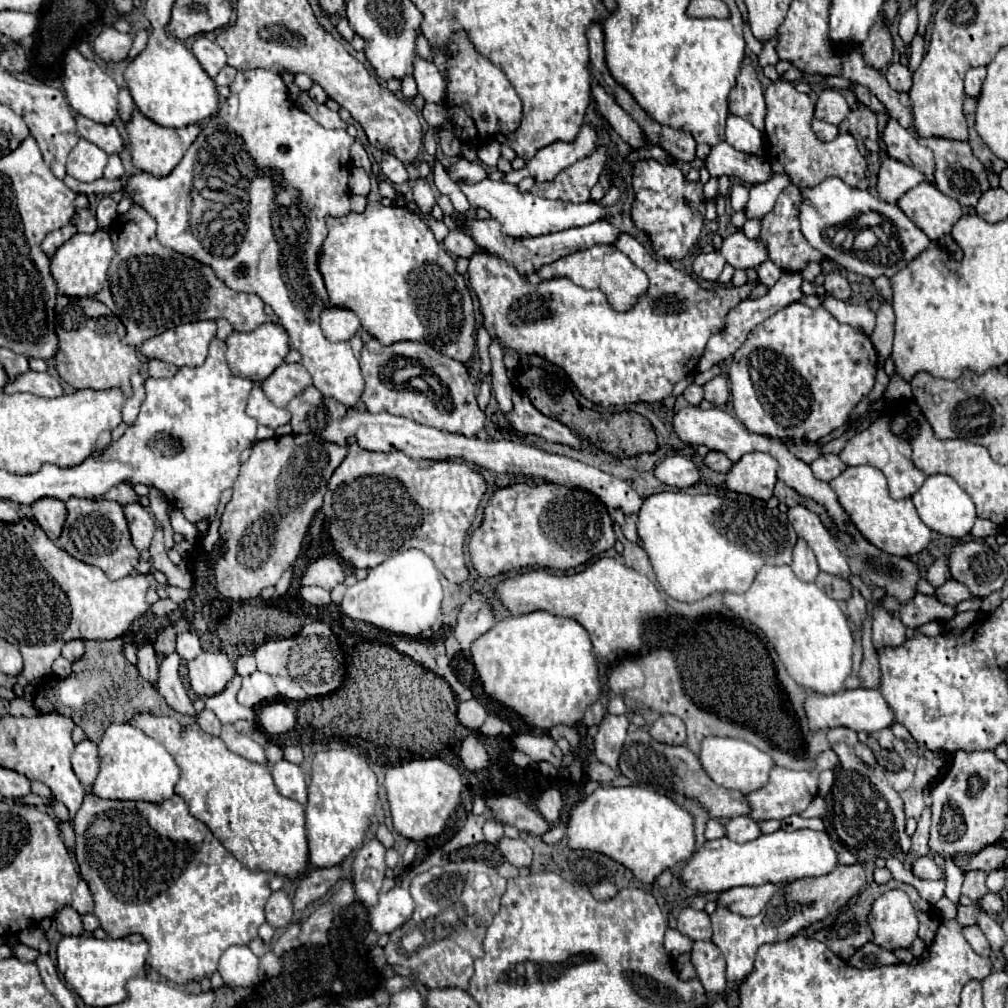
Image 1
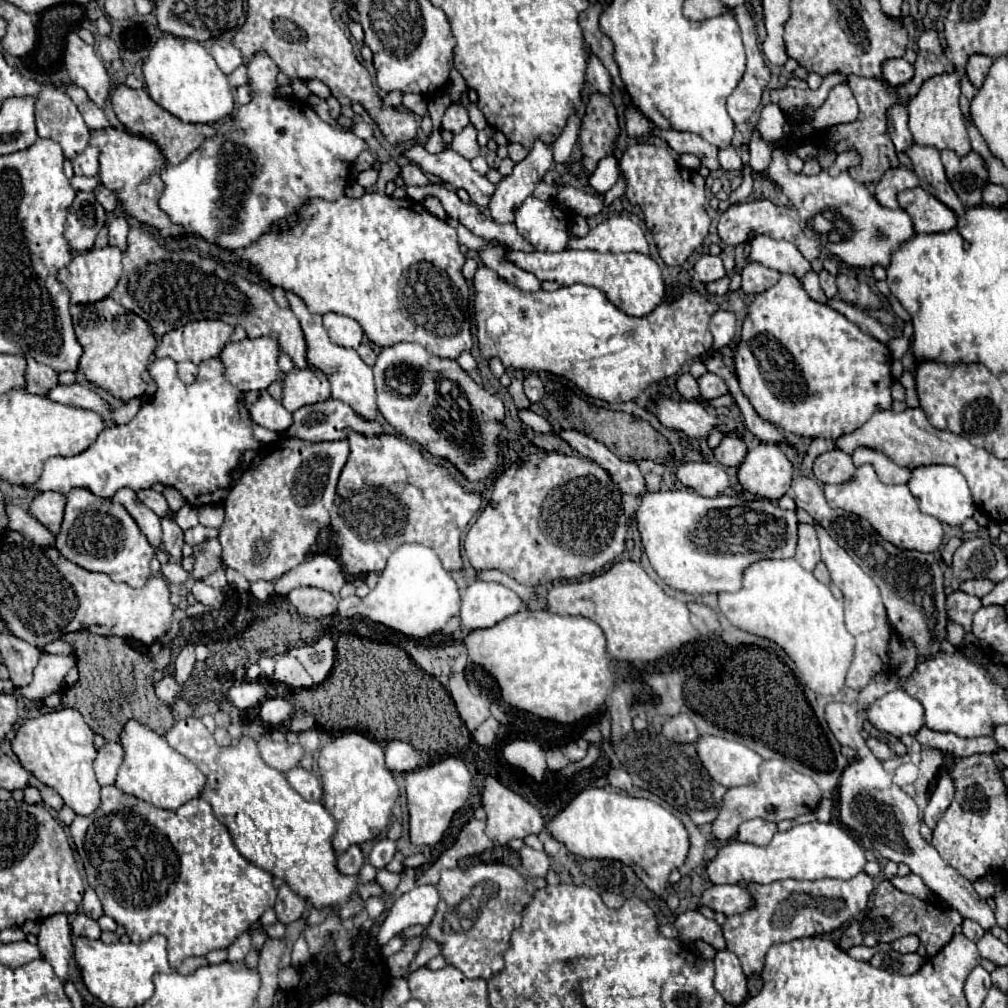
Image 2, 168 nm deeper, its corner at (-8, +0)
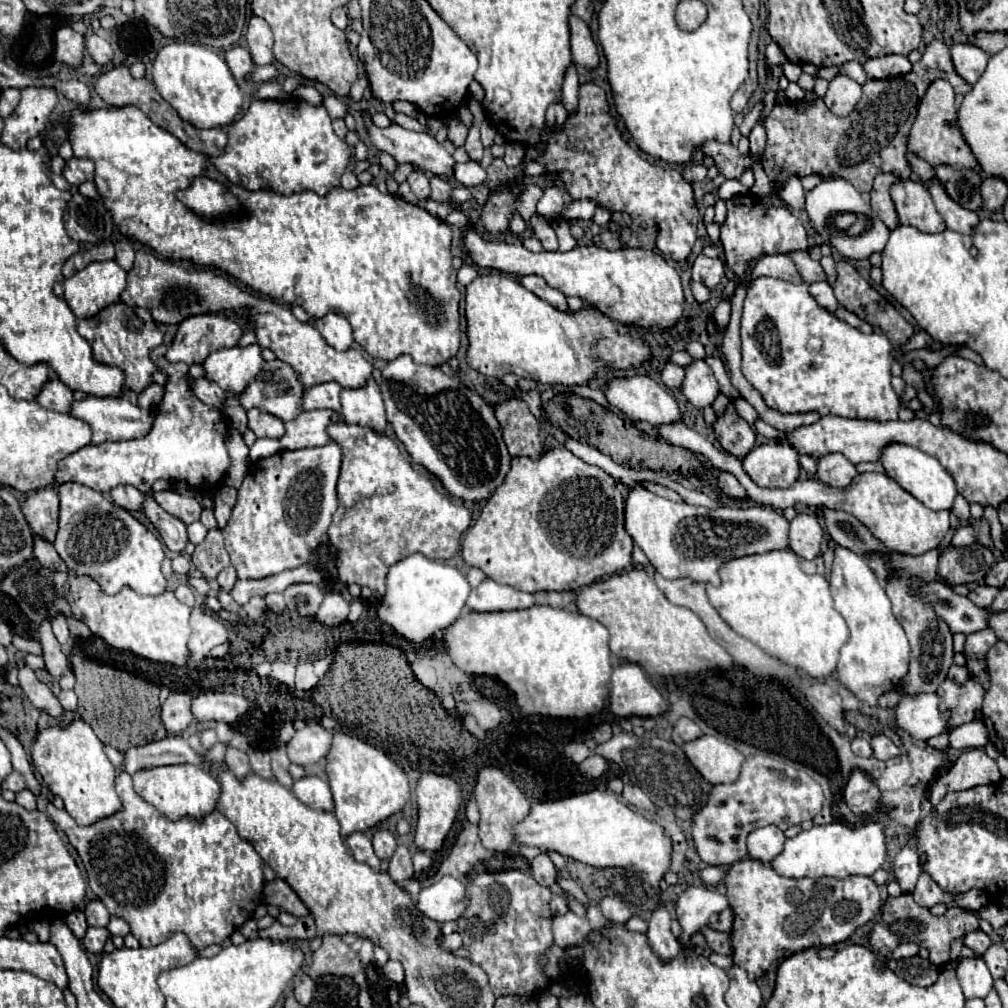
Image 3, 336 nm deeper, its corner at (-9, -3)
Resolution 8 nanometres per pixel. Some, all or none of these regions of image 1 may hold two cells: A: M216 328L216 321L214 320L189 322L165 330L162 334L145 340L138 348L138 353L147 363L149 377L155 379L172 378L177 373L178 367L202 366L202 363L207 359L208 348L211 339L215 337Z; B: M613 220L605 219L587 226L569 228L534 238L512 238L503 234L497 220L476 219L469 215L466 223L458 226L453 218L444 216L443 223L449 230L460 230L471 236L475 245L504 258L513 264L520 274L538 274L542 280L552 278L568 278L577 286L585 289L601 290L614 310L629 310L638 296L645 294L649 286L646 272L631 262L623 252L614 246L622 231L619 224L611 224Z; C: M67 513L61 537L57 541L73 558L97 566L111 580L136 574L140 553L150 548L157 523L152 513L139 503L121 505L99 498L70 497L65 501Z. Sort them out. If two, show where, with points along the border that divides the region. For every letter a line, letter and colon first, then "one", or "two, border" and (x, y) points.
A: two, border (144, 360), (146, 358), (156, 358), (173, 363), (177, 367)
B: two, border (613, 245), (596, 243), (590, 247), (579, 249), (543, 265), (538, 270), (538, 273)
C: two, border (123, 505), (122, 510), (128, 524), (132, 545), (139, 553)

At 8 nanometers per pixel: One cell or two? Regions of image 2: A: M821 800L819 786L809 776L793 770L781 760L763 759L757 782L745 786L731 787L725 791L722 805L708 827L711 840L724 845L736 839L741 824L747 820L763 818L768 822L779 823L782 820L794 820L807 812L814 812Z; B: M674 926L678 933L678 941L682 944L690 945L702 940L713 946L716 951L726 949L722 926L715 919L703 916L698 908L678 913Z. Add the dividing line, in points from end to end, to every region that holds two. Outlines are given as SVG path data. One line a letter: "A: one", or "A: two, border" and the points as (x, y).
A: one
B: one

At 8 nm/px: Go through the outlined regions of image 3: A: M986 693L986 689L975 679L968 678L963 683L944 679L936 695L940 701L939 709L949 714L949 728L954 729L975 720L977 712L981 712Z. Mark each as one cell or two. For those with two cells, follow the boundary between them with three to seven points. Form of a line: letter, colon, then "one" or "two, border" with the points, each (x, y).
A: one

